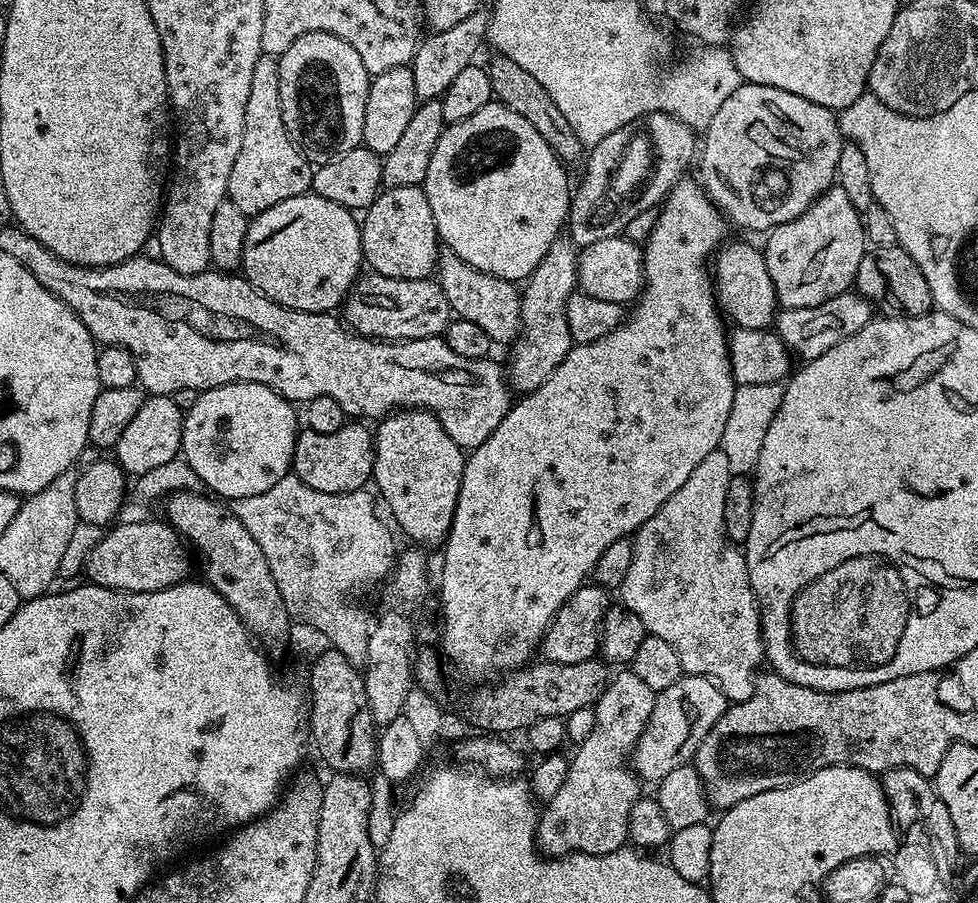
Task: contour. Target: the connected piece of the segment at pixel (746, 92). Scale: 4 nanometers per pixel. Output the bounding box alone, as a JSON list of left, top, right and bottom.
[698,82,845,234]

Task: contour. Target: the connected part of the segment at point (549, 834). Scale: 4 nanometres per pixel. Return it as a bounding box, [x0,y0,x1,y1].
[536,670,656,858]

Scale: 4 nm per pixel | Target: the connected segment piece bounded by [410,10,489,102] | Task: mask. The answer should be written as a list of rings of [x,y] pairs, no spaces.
[[[481,10],[470,14],[470,18],[463,22],[458,22],[458,26],[450,26],[450,30],[432,32],[421,39],[410,65],[417,101],[439,100],[450,82],[454,82],[454,77],[474,63],[477,59],[476,51],[486,44],[488,18],[489,13]]]

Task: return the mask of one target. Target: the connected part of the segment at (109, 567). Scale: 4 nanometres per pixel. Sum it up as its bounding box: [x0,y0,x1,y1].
[83,518,189,592]

